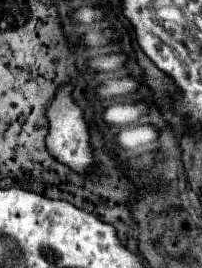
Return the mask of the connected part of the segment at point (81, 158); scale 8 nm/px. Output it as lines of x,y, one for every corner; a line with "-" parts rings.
65,85
57,91
55,101
51,103
49,111
47,111
47,119
49,119
49,135
47,135
47,149
49,153
69,165
73,171
77,173
85,173
91,165
91,149
89,149
89,135
87,135
87,123
83,121
83,111
73,103
71,99
71,91
73,85

